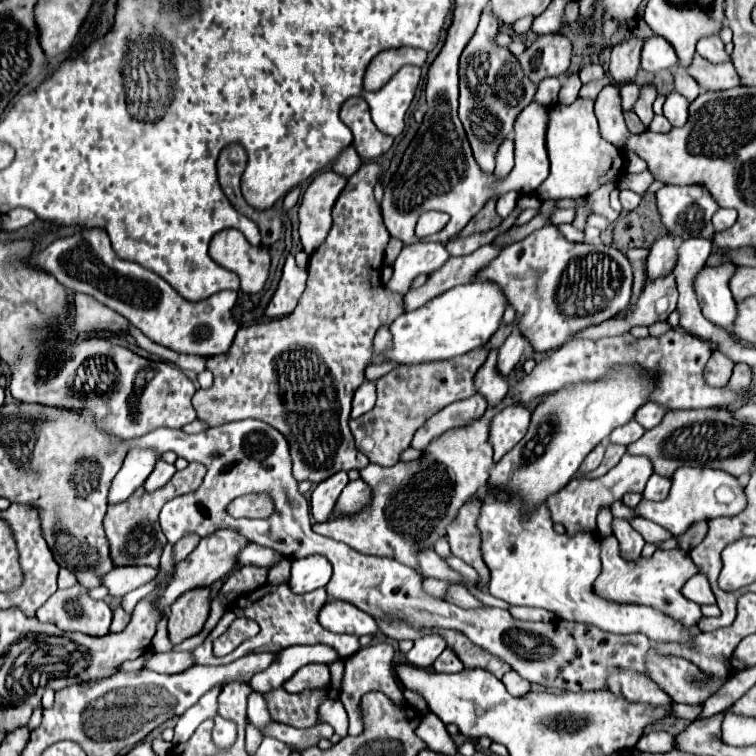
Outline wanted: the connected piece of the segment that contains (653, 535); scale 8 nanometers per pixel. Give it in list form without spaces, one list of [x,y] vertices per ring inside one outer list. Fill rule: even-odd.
[[[634,518],[634,520],[630,520],[630,524],[636,528],[636,532],[642,534],[642,538],[644,538],[646,542],[652,542],[652,544],[662,542],[663,532],[668,532],[668,530],[662,528],[662,526],[654,524],[654,522],[646,520],[646,518]]]

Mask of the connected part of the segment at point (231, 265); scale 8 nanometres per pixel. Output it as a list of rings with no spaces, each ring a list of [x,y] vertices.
[[[222,230],[210,242],[210,256],[240,276],[240,290],[256,294],[264,288],[271,257],[266,246],[250,246],[238,230]]]

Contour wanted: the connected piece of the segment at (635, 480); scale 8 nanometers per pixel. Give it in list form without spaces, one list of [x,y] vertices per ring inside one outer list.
[[[624,454],[622,460],[604,476],[588,480],[588,478],[572,478],[562,490],[548,496],[548,508],[552,512],[552,520],[566,526],[566,534],[576,534],[580,530],[596,532],[596,514],[602,506],[610,506],[614,500],[620,500],[626,492],[644,492],[648,478],[654,474],[652,462],[644,456]]]

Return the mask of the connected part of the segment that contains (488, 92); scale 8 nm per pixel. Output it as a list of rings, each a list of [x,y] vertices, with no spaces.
[[[484,10],[478,30],[460,58],[460,120],[472,144],[474,158],[484,172],[494,170],[494,154],[500,142],[512,132],[516,116],[534,100],[536,92],[536,86],[524,78],[518,60],[508,52],[508,48],[494,42],[496,34],[498,22],[488,10]]]

